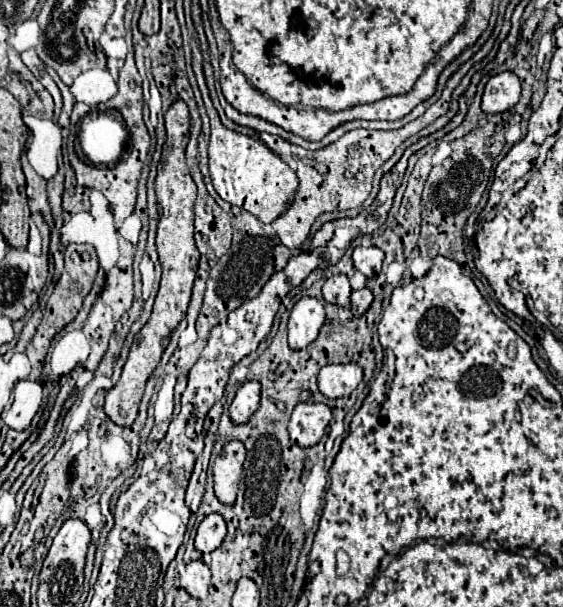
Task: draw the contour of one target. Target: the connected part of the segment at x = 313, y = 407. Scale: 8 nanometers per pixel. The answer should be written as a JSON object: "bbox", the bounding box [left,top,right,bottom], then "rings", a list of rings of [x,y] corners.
{"bbox":[288,403,332,447],"rings":[[[298,403],[288,423],[290,441],[300,447],[318,445],[330,419],[332,411],[324,403]]]}

